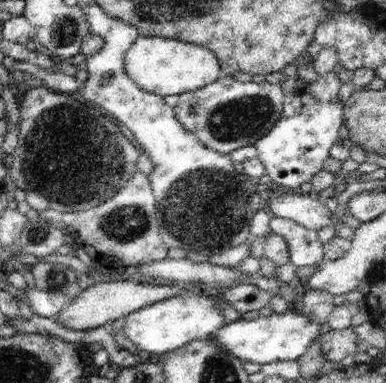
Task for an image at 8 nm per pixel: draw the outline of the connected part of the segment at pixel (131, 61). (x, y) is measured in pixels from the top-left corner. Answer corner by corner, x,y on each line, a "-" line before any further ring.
139,35
125,53
124,67
127,76
147,92
161,97
182,95
215,82
222,75
222,67
214,51
195,43
172,38

